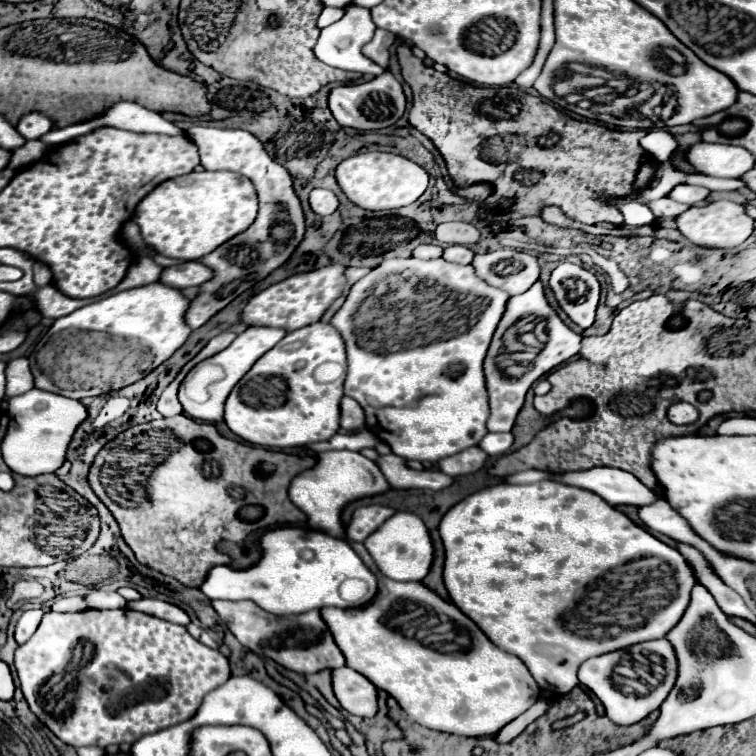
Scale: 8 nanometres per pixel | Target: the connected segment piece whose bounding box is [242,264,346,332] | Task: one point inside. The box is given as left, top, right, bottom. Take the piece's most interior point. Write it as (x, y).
(290, 304)

